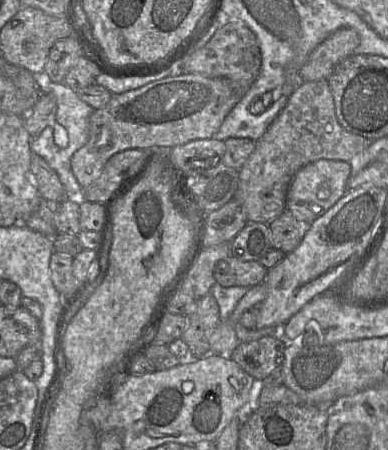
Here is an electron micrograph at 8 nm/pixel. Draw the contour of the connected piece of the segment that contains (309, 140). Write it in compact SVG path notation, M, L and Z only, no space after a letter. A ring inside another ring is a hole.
M328 80L303 82L288 98L282 111L256 141L256 148L239 170L234 195L248 222L269 224L286 209L288 187L295 173L319 159L349 162L364 151L372 140L344 129L337 120Z

